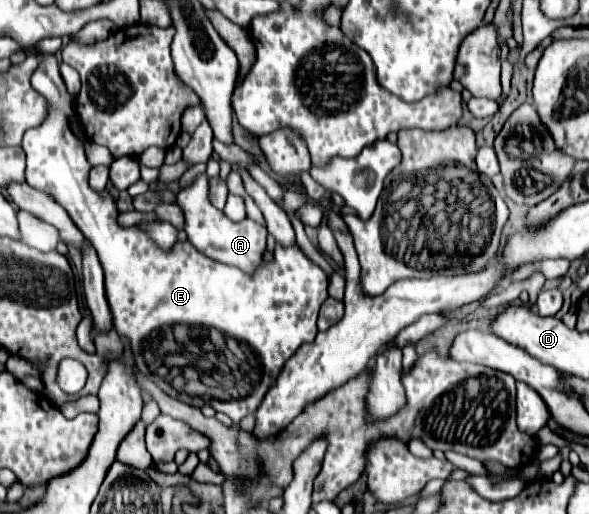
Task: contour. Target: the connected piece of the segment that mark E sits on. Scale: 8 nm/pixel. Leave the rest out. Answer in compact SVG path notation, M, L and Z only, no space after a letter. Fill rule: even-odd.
M43 54L43 60L39 60L37 70L31 76L31 86L47 100L47 118L41 126L31 128L23 136L23 150L27 154L27 168L25 168L25 180L39 188L47 190L55 196L55 200L67 210L75 226L83 232L85 238L91 240L93 248L99 254L99 260L103 264L105 293L109 310L111 310L111 320L113 320L113 330L129 340L133 360L137 370L155 382L165 394L171 398L179 398L185 404L191 406L213 406L217 412L227 414L233 420L233 426L239 428L241 418L247 414L253 414L257 406L263 400L263 394L271 388L275 382L279 370L283 364L297 352L299 346L313 342L317 336L317 314L321 304L325 302L329 278L327 274L315 266L301 250L299 246L275 246L275 260L265 262L253 276L241 272L235 266L227 266L221 262L215 262L201 254L195 246L189 242L177 242L171 250L161 250L141 228L123 228L117 222L117 208L115 202L107 192L97 194L95 190L89 188L87 178L89 178L89 162L85 158L83 142L71 132L69 128L69 116L75 112L75 98L67 92L67 86L61 78L59 72L59 62L53 54ZM181 322L189 322L189 326L205 326L205 328L215 328L217 332L223 332L225 336L231 336L239 342L243 342L249 348L249 356L243 356L245 360L231 360L227 366L227 372L215 372L215 370L197 370L197 362L185 360L187 354L181 352L171 352L169 348L173 344L173 328L179 326Z

